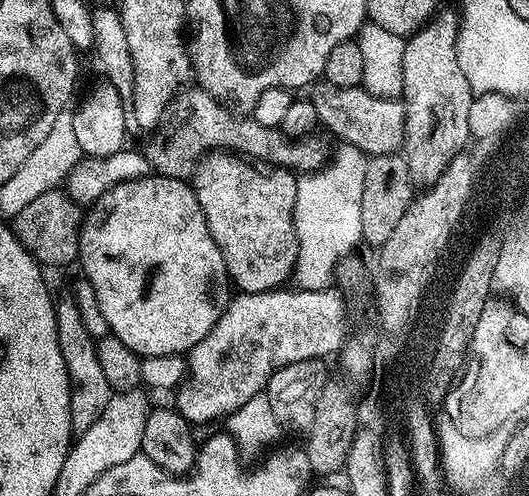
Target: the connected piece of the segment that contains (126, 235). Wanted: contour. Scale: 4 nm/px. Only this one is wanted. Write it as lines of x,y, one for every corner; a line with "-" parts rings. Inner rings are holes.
158,175
142,177
136,181
121,183
109,191
105,191
105,195
98,197
95,204
86,210
83,218
83,230
79,233
78,264
83,265
82,276
93,287
97,303
105,314
110,336
115,337
121,343
125,343
125,347
129,347
143,359
153,356
169,356
174,353
180,355
190,353
191,348
197,343
201,343
201,339
213,329
229,300
227,293
229,278
225,259
221,255
221,247
217,247
217,243
213,243
213,235
209,235
209,223
205,223
201,203
197,203
194,188
187,181
178,181
172,177
160,177

